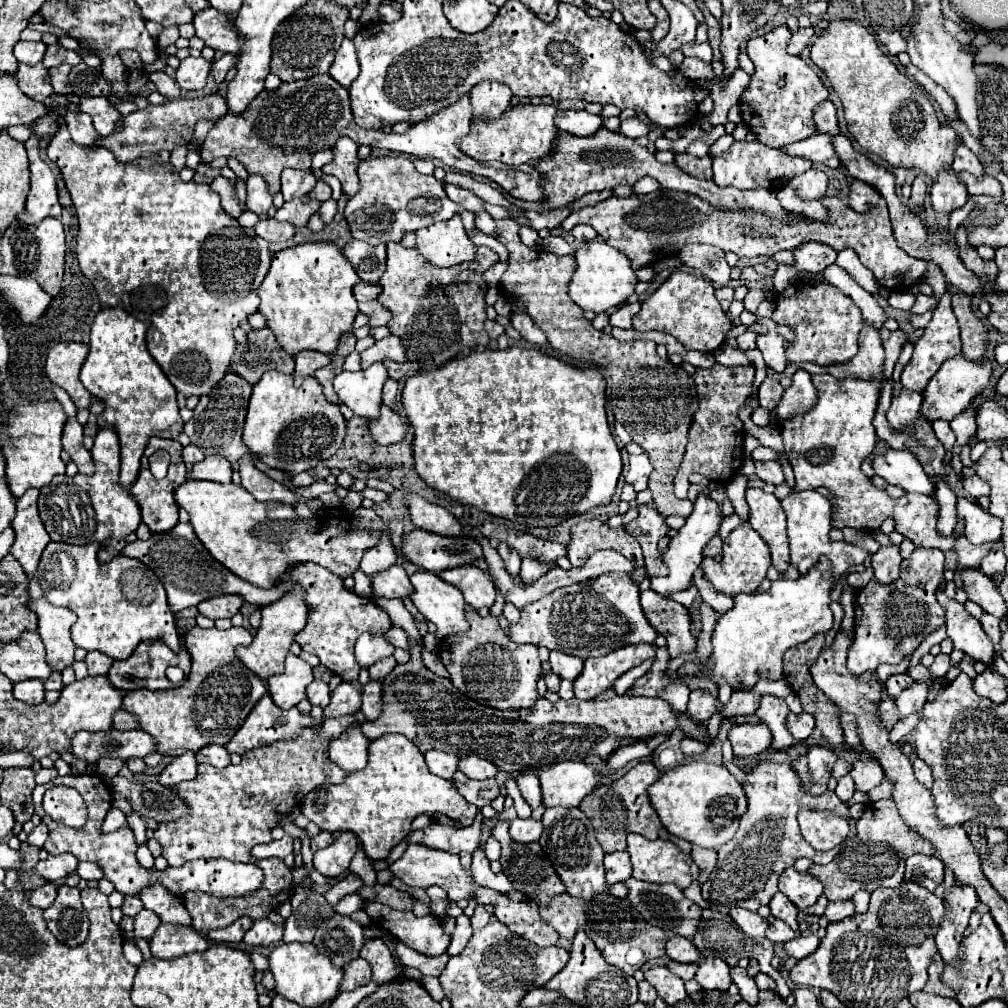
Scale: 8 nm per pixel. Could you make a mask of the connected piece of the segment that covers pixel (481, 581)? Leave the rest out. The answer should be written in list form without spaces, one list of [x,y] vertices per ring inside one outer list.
[[[464,565],[456,569],[446,569],[440,573],[440,577],[454,587],[458,587],[464,593],[464,599],[468,605],[474,609],[480,607],[492,607],[496,601],[496,587],[492,583],[490,573],[474,567],[474,565]]]

